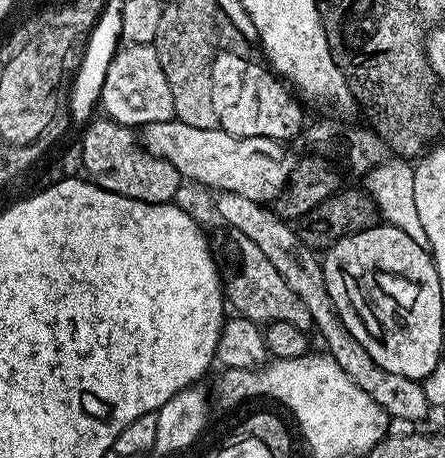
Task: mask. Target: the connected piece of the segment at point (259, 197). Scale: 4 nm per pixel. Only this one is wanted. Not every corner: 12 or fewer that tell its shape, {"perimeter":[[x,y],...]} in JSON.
{"perimeter":[[173,120],[143,149],[181,179],[265,204],[297,159],[283,141]]}

